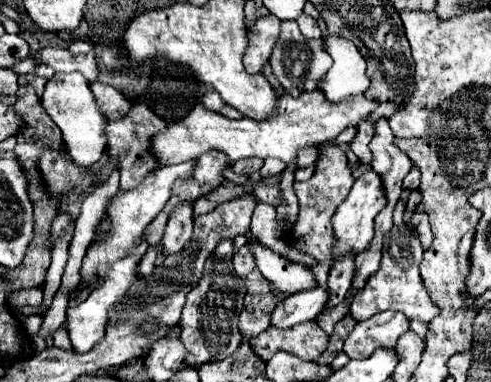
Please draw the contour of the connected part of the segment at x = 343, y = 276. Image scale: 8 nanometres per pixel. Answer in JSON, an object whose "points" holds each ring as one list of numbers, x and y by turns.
{"points":[[345,257,339,263,333,263,333,267,329,271,329,281,327,281,327,289,331,291,331,295,325,303,325,309,333,309,345,299,345,293,349,291,351,281,353,281,353,271,355,271,353,261,355,259]]}

